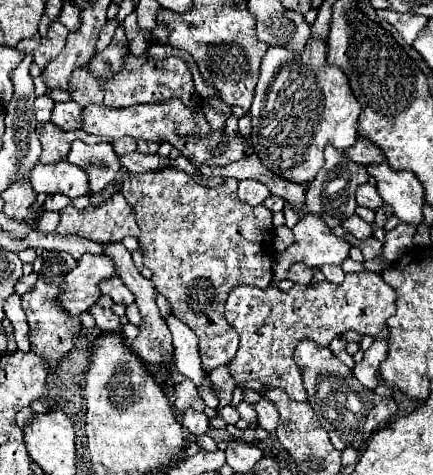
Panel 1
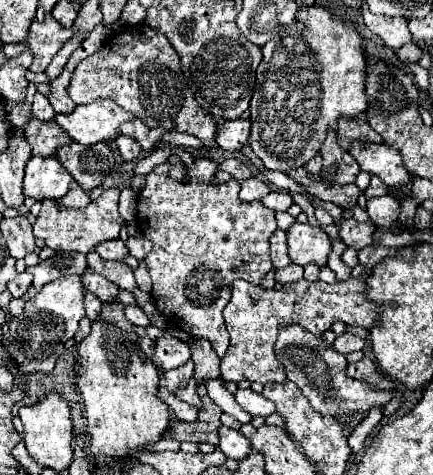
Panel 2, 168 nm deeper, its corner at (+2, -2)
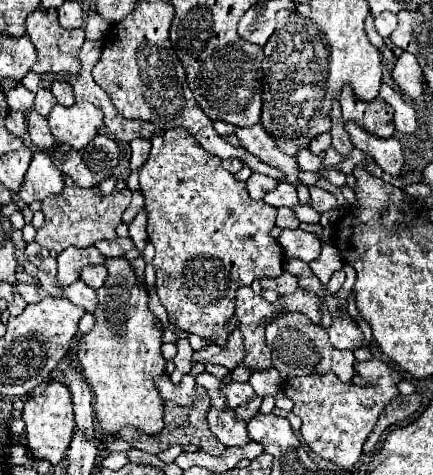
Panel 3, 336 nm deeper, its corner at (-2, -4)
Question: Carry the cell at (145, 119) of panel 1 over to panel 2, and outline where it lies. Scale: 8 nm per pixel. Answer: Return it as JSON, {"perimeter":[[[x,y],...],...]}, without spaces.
{"perimeter":[[[94,100],[86,106],[76,106],[72,114],[56,114],[56,124],[78,144],[90,146],[96,142],[118,138],[118,126],[132,120],[134,114],[122,110],[112,100]]]}

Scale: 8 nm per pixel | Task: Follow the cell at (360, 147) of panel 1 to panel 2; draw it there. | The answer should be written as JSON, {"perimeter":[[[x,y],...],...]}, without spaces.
{"perimeter":[[[366,112],[358,114],[356,118],[340,118],[336,134],[338,134],[338,144],[344,150],[348,150],[354,140],[376,142],[376,144],[382,142],[380,134],[376,130],[372,130],[372,126],[366,122]]]}

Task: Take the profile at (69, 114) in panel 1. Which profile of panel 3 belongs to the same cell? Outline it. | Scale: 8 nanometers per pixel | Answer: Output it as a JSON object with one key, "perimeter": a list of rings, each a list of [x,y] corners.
{"perimeter":[[[56,80],[56,82],[52,82],[52,94],[54,94],[54,98],[58,100],[58,104],[62,104],[62,106],[66,106],[66,108],[70,108],[72,104],[74,104],[74,94],[72,94],[72,86],[68,84],[68,82],[62,82],[62,80]]]}

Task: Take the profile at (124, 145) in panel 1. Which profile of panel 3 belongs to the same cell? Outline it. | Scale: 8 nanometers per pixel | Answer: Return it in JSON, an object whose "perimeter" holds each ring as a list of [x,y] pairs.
{"perimeter":[[[134,138],[134,140],[130,142],[130,148],[132,148],[130,168],[132,168],[132,170],[136,170],[136,168],[140,168],[140,166],[148,160],[148,154],[150,154],[150,140]]]}

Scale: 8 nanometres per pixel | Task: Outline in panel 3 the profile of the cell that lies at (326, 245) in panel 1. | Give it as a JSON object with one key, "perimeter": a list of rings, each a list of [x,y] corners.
{"perimeter":[[[300,228],[298,230],[282,230],[278,242],[280,242],[286,256],[300,258],[308,264],[320,256],[322,242],[312,232],[304,232]]]}

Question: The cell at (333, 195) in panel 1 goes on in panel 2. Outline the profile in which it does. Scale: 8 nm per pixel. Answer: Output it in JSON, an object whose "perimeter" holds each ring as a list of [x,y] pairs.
{"perimeter":[[[328,130],[326,140],[320,146],[320,154],[324,158],[324,166],[320,178],[338,184],[352,184],[356,174],[360,172],[358,162],[350,156],[350,152],[342,150],[336,142],[336,132]]]}

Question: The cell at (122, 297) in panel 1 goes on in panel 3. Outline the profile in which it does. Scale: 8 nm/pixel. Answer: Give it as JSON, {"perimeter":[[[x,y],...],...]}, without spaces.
{"perimeter":[[[88,266],[88,268],[84,268],[82,274],[80,274],[80,278],[82,278],[90,288],[94,288],[94,290],[102,288],[102,284],[106,282],[106,276],[108,276],[106,266]]]}

